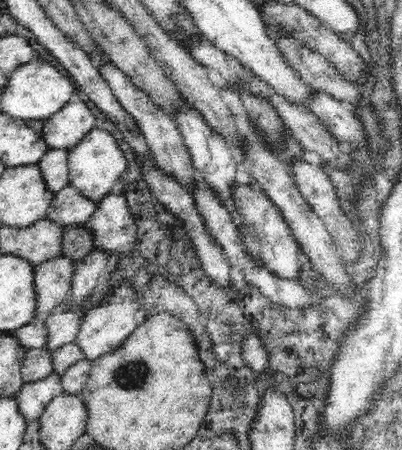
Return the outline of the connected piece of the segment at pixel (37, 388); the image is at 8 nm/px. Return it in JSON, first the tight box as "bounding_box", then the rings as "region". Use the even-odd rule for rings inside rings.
{"bounding_box":[16,372,63,421],"region":[[[55,372],[35,383],[24,383],[16,395],[18,408],[25,421],[38,420],[53,397],[63,394],[61,376]]]}

